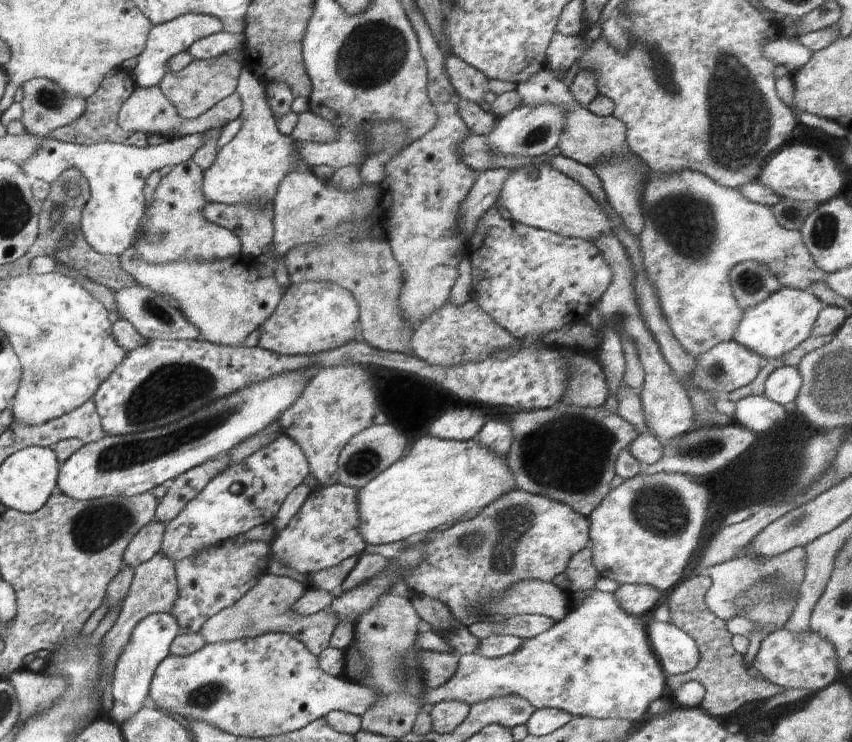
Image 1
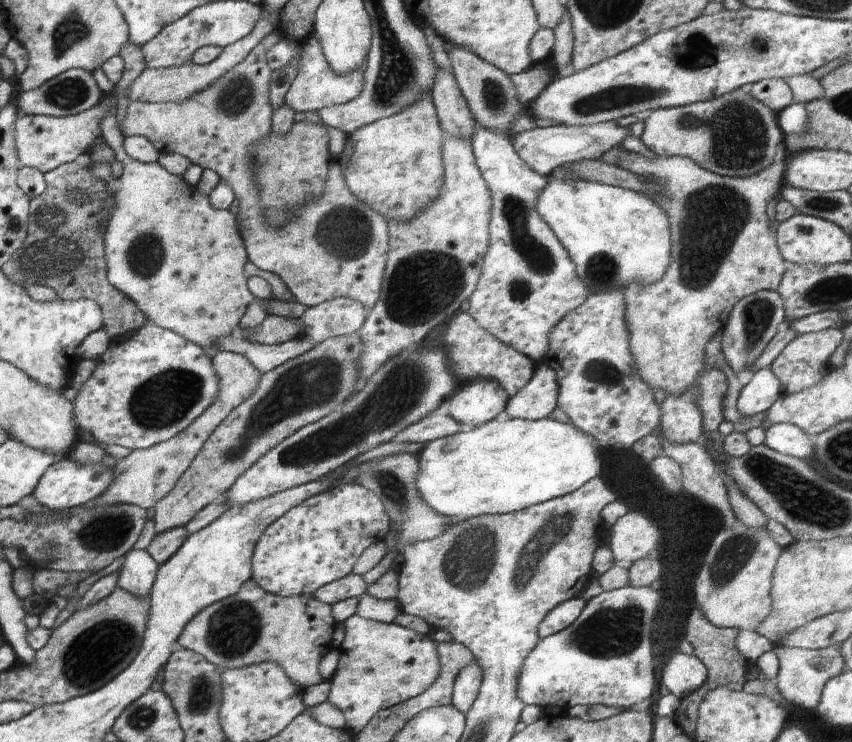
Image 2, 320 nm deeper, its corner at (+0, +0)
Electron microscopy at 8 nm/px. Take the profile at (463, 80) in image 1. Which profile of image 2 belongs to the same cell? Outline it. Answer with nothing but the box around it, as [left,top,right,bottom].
[467,124,590,363]

